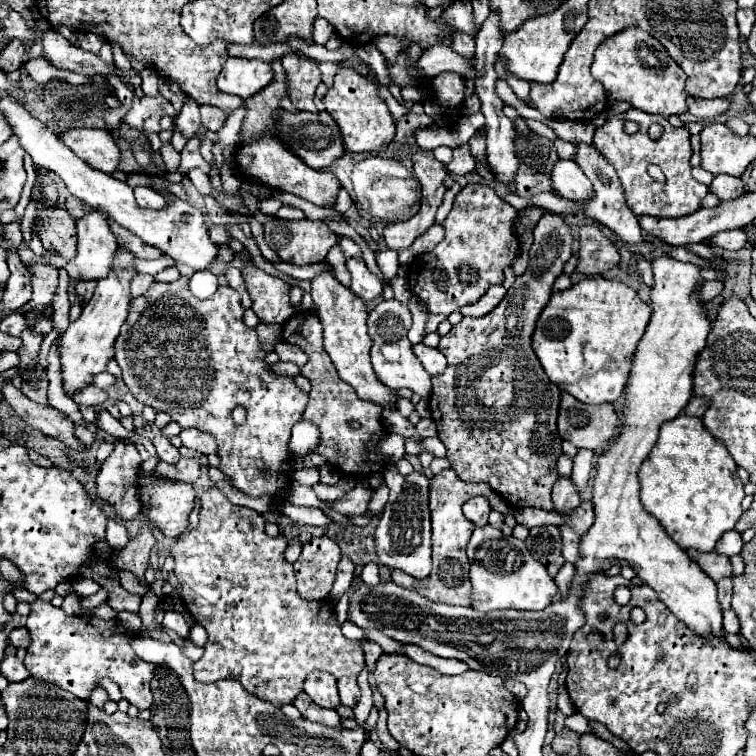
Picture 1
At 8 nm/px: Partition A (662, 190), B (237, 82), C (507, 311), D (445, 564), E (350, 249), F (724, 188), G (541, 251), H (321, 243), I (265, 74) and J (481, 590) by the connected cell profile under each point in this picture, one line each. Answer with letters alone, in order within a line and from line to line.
A
B I
C G
D
E
F
H
J

